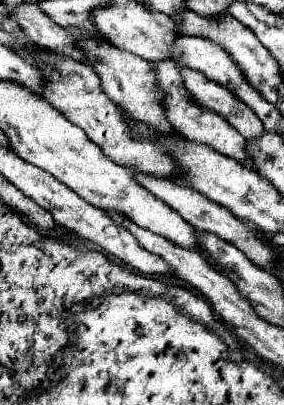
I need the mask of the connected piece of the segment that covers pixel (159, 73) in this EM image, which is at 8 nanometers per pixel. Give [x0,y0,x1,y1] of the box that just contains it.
[154,61,250,161]

